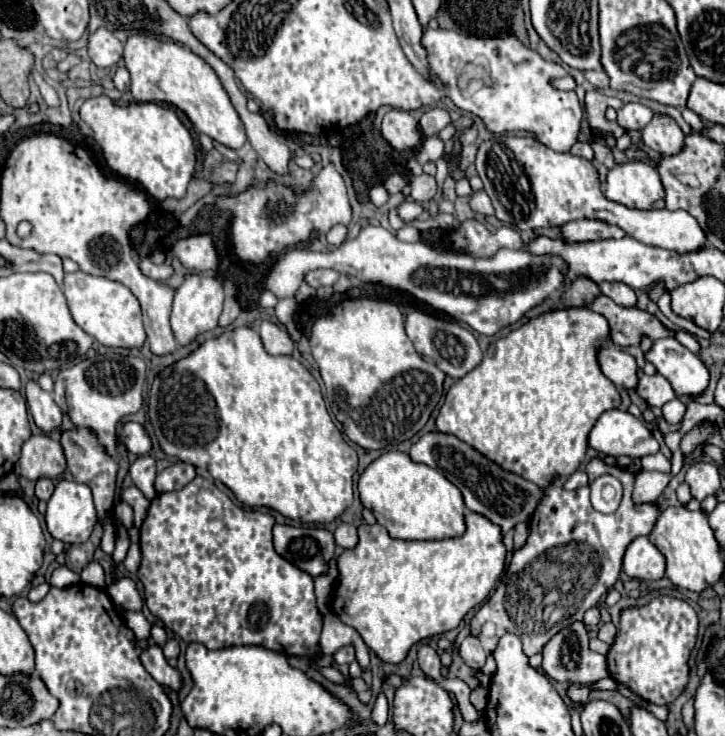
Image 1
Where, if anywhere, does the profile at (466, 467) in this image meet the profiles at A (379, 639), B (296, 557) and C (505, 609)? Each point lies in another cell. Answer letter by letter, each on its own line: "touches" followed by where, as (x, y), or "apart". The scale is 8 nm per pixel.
A: touches (487, 519)
B: apart
C: touches (537, 506)

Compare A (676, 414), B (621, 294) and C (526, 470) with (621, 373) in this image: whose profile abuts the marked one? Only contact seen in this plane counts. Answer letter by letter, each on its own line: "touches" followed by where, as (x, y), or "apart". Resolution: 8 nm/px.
A: apart
B: apart
C: touches (600, 369)

